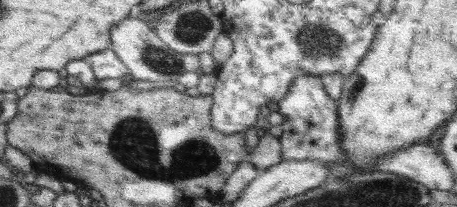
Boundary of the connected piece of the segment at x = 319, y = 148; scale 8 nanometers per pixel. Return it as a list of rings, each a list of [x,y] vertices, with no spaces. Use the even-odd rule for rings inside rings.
[[[306,74],[294,78],[286,95],[277,101],[278,113],[284,117],[281,125],[281,152],[283,160],[319,159],[330,163],[342,163],[347,158],[339,144],[340,125],[337,102],[325,90],[319,76]]]

